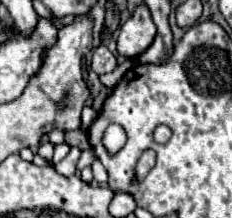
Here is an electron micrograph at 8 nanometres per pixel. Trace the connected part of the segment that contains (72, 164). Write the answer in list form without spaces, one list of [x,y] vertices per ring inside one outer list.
[[[72,147],[68,156],[66,156],[62,162],[54,164],[54,168],[56,168],[60,174],[64,174],[64,176],[72,176],[72,174],[76,174],[76,164],[80,155],[81,151],[77,147]]]

